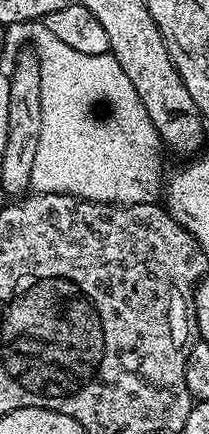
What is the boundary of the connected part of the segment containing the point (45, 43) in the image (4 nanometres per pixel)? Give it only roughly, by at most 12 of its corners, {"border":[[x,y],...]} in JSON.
{"border":[[20,23],[41,65],[31,187],[156,202],[161,140],[114,55]]}

